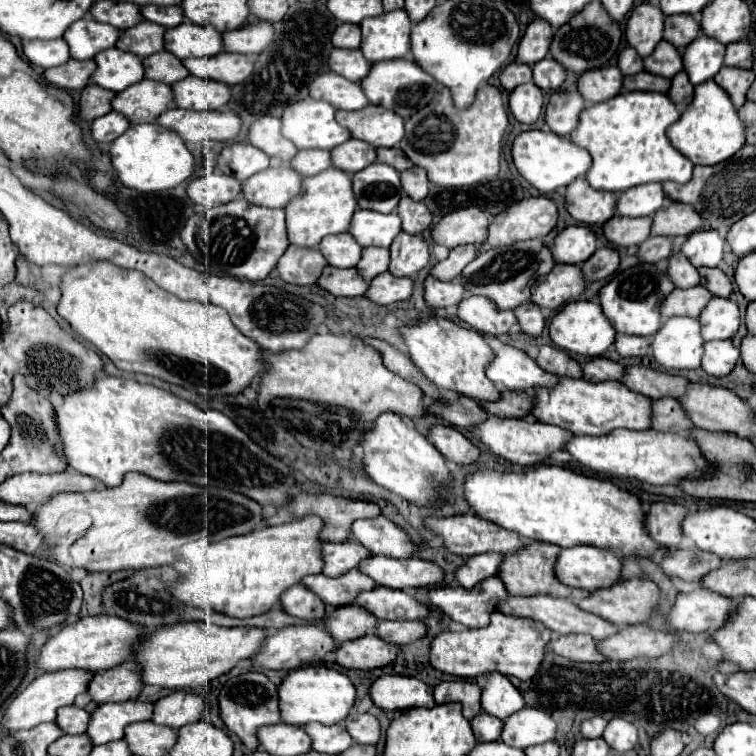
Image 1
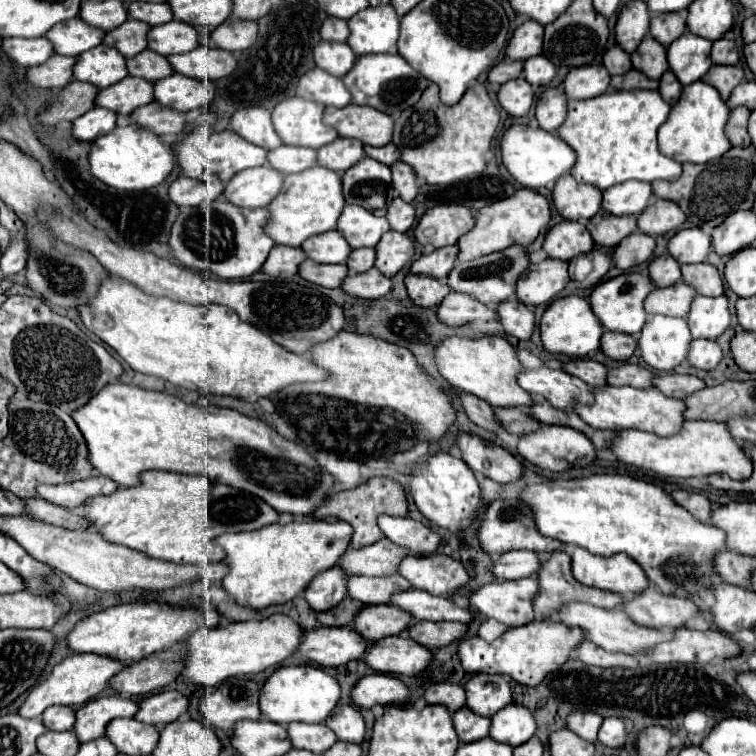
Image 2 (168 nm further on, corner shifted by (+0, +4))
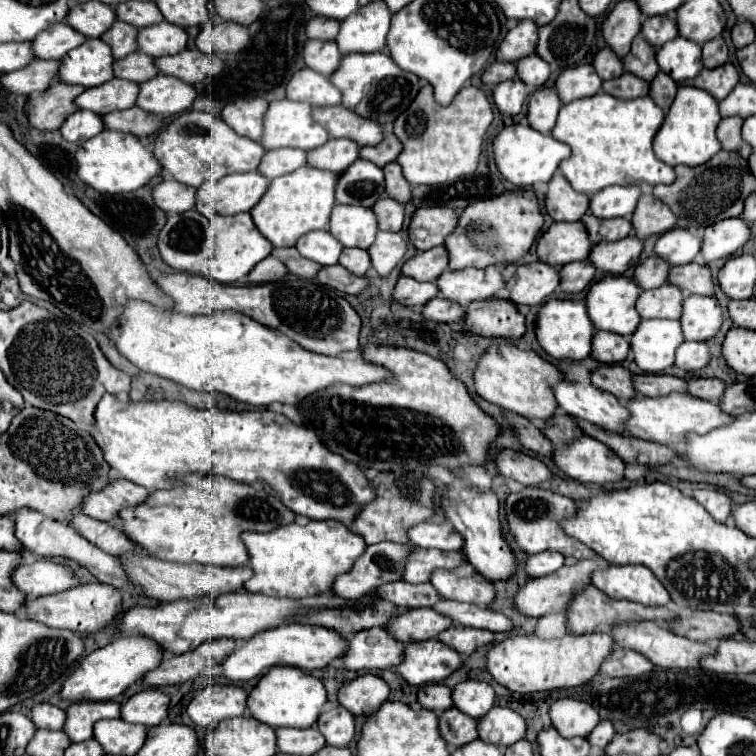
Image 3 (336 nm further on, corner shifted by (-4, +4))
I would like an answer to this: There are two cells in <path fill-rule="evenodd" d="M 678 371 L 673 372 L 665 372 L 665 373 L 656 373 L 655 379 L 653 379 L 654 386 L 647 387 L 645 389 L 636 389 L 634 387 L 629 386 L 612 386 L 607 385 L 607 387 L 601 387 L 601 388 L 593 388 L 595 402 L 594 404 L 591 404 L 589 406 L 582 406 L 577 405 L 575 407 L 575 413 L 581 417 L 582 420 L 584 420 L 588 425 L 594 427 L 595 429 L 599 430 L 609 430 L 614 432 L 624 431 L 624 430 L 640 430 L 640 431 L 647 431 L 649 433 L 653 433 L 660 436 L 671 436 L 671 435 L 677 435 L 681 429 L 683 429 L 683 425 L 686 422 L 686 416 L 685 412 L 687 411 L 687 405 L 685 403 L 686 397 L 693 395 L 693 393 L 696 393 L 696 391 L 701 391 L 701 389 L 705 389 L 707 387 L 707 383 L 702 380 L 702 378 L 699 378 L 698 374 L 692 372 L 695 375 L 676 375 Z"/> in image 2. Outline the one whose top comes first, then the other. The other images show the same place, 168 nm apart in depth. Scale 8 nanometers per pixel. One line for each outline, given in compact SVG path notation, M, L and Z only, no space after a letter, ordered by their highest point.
M678 371L656 373L655 379L653 379L654 386L662 390L667 397L673 397L673 399L686 400L686 397L693 395L696 391L701 391L707 387L707 383L699 378L698 374L692 372L695 375L676 375Z
M612 386L593 388L595 402L589 406L577 405L575 413L588 425L599 430L614 432L624 430L647 431L660 436L677 435L686 422L685 400L667 397L656 386L636 389L629 386Z

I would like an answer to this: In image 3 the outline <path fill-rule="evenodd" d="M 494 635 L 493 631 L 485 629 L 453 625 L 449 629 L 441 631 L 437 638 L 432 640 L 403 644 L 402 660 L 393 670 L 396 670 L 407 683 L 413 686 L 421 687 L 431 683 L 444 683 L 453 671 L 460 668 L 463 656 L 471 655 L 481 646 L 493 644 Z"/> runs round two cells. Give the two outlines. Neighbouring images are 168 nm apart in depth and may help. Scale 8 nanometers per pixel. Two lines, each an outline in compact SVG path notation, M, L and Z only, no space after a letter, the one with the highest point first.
M453 625L449 629L441 631L437 635L437 640L448 645L453 651L457 651L461 656L471 655L481 646L490 646L495 641L493 631L465 627L463 625Z
M434 638L403 644L402 660L393 670L410 685L421 687L446 682L462 661L460 653Z

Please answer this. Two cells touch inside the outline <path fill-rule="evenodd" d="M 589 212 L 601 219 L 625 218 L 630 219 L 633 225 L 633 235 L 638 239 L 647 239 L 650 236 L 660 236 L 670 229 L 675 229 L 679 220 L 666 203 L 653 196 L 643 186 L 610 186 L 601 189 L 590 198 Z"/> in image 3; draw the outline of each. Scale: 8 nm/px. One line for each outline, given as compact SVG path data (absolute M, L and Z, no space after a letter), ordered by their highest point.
M610 186L590 198L589 212L601 219L630 219L643 195L643 186Z
M644 190L638 200L638 206L630 218L633 225L633 235L638 239L650 236L660 236L670 229L675 229L679 220L666 203L653 196L649 190Z

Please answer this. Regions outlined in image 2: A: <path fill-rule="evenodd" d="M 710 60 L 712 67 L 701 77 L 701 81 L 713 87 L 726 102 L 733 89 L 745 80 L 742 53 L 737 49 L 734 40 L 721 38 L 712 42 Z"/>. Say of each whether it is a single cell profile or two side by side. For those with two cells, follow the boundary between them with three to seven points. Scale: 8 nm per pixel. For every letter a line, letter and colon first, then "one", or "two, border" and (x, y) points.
A: two, border (740, 63), (731, 65), (712, 64)

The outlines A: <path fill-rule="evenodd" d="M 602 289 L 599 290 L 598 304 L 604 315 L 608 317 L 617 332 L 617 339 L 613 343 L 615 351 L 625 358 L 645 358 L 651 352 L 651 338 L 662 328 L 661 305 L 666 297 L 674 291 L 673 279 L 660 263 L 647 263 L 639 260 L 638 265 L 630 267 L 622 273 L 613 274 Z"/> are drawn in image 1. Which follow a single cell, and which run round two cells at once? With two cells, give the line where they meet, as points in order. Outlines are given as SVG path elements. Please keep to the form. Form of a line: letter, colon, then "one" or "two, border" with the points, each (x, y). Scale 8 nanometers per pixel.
A: two, border (617, 334), (636, 334), (650, 338)

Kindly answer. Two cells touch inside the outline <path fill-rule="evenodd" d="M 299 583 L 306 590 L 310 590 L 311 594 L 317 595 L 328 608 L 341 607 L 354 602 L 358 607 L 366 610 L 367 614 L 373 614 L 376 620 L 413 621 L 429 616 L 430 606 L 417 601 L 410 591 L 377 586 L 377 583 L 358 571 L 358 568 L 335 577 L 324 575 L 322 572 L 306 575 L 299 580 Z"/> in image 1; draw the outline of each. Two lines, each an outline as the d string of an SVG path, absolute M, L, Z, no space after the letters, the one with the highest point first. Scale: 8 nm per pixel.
M358 568L335 577L324 575L322 572L306 575L299 583L306 590L310 590L311 594L317 595L328 608L351 604L360 591L377 587L377 583L358 571Z
M384 586L360 591L353 602L367 614L373 614L376 620L421 620L429 616L430 610L428 604L417 601L410 591Z

